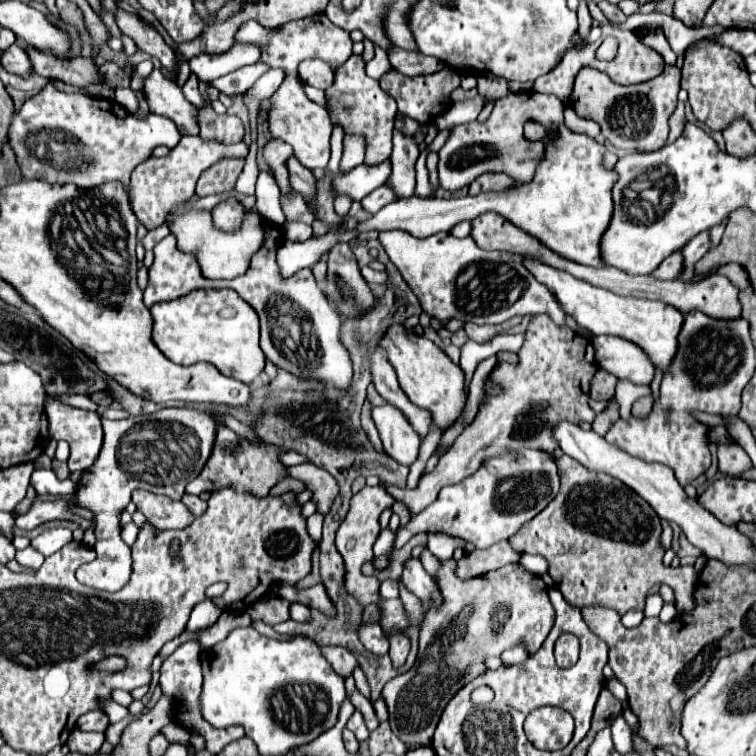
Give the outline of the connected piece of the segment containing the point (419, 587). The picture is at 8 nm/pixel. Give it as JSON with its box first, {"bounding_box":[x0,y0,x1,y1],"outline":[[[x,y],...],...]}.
{"bounding_box":[401,558,441,608],"outline":[[[409,558],[405,562],[405,568],[403,568],[403,574],[401,574],[401,580],[403,584],[419,598],[419,600],[431,600],[431,608],[437,608],[441,606],[441,592],[439,592],[439,586],[435,584],[435,580],[423,570],[419,558]]]}

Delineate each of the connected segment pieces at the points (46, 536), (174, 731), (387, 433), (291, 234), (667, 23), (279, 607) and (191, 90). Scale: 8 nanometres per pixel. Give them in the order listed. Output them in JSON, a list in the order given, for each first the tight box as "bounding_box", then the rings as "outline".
[{"bounding_box":[31,528,73,556],"outline":[[[51,528],[51,530],[45,530],[43,534],[39,534],[37,538],[33,538],[31,546],[37,552],[41,552],[43,556],[51,556],[53,552],[61,550],[71,540],[73,540],[73,536],[71,536],[69,528]]]},{"bounding_box":[161,722,189,744],"outline":[[[175,722],[167,724],[161,732],[167,736],[167,740],[169,740],[169,742],[181,742],[181,744],[189,742],[189,732],[187,732],[185,728],[179,728]]]},{"bounding_box":[373,404,421,466],"outline":[[[385,404],[373,408],[373,422],[379,430],[387,454],[401,464],[411,466],[417,460],[421,436],[413,430],[413,426],[409,426],[405,414],[401,414],[401,410],[395,406]]]},{"bounding_box":[281,222,311,242],"outline":[[[285,222],[281,228],[283,228],[285,238],[291,242],[305,242],[311,238],[311,226],[303,222]]]},{"bounding_box":[612,12,725,69],"outline":[[[649,12],[649,14],[635,14],[631,18],[627,18],[627,22],[616,23],[612,22],[615,27],[619,27],[623,30],[633,30],[633,28],[641,28],[641,26],[647,26],[647,24],[657,24],[663,28],[663,34],[669,42],[669,46],[673,48],[673,52],[677,54],[676,66],[681,69],[683,66],[683,50],[693,44],[695,40],[701,40],[709,34],[717,34],[717,32],[723,32],[725,28],[721,26],[713,26],[713,28],[701,28],[701,30],[695,30],[695,28],[689,28],[685,26],[681,20],[675,20],[671,18],[671,14],[663,14],[663,12]]]},{"bounding_box":[249,598,289,626],"outline":[[[273,598],[273,600],[259,600],[253,606],[249,606],[249,614],[253,620],[261,620],[269,626],[275,626],[279,622],[289,620],[289,600],[285,598]]]},{"bounding_box":[183,74,203,106],"outline":[[[191,74],[191,78],[187,78],[187,82],[183,84],[183,94],[185,98],[193,104],[193,106],[199,106],[203,100],[201,100],[201,94],[197,90],[197,76]]]}]

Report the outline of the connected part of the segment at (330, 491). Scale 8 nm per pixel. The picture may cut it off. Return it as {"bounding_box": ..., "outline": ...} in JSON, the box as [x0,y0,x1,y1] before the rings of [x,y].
{"bounding_box":[285,462,339,516],"outline":[[[311,462],[287,466],[285,470],[287,470],[287,476],[297,478],[305,484],[305,488],[311,492],[311,502],[315,502],[317,512],[325,516],[339,494],[337,480],[327,470],[321,470],[319,466],[313,466]]]}

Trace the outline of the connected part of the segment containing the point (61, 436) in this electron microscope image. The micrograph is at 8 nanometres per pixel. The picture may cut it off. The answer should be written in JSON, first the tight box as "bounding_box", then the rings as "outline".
{"bounding_box":[45,400,103,472],"outline":[[[57,400],[45,402],[45,414],[47,414],[47,420],[49,420],[49,436],[53,440],[65,440],[71,446],[71,456],[69,456],[69,462],[67,462],[69,470],[71,472],[73,470],[87,470],[89,466],[93,466],[103,444],[103,429],[99,414],[91,412],[91,410],[65,406]]]}

